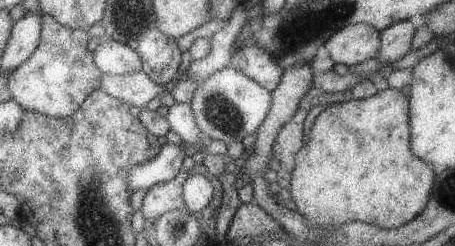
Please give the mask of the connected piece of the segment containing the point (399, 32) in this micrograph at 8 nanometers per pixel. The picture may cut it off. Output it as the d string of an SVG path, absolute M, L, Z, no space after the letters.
M409 20L392 23L379 31L380 46L376 59L382 64L392 64L401 59L411 49L410 43L414 34Z

